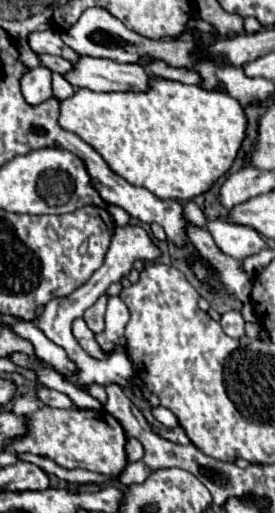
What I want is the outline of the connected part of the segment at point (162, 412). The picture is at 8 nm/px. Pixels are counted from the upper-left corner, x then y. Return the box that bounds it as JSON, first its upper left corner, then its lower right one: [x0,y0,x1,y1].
[150,405,178,429]

